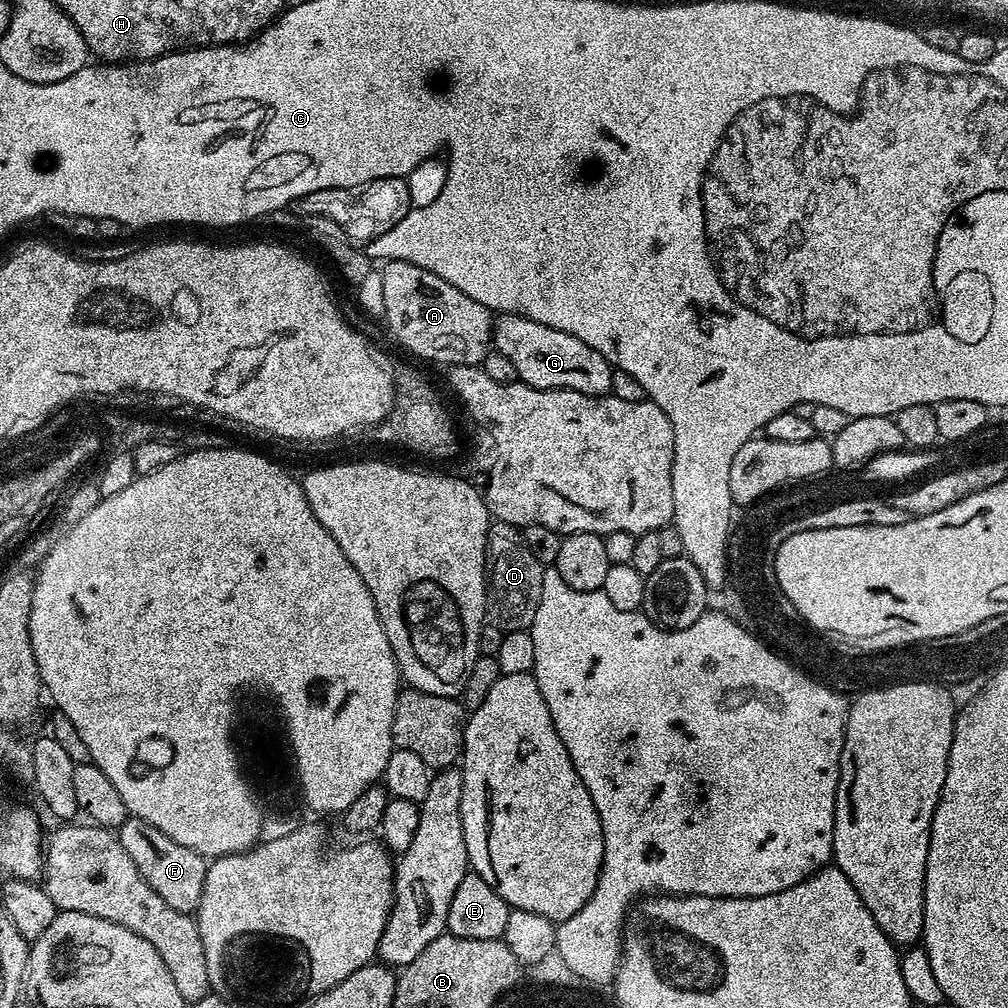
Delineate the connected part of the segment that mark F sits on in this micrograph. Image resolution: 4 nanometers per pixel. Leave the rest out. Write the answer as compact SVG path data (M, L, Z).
M129 818L127 822L118 829L120 845L130 854L130 862L138 866L138 874L146 878L150 890L166 902L166 906L174 906L179 912L195 913L202 902L202 890L206 882L209 861L199 856L190 846L181 846L174 842L174 838L166 838L162 830L150 826L150 822Z

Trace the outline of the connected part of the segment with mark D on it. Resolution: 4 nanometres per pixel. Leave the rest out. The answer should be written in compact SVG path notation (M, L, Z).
M489 523L486 554L484 555L484 583L488 585L488 593L484 599L487 623L498 626L498 630L505 633L531 629L534 614L538 610L538 598L542 594L544 569L545 565L541 564L538 558L534 558L534 554L530 554L530 546L526 546L523 531L517 525Z

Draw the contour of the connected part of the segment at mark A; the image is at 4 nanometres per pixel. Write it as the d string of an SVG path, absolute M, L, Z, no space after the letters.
M387 261L382 268L382 291L386 298L383 319L404 348L409 348L424 360L451 366L475 364L480 366L493 347L493 313L482 302L474 302L450 282L442 282L438 274L422 270L410 262Z

